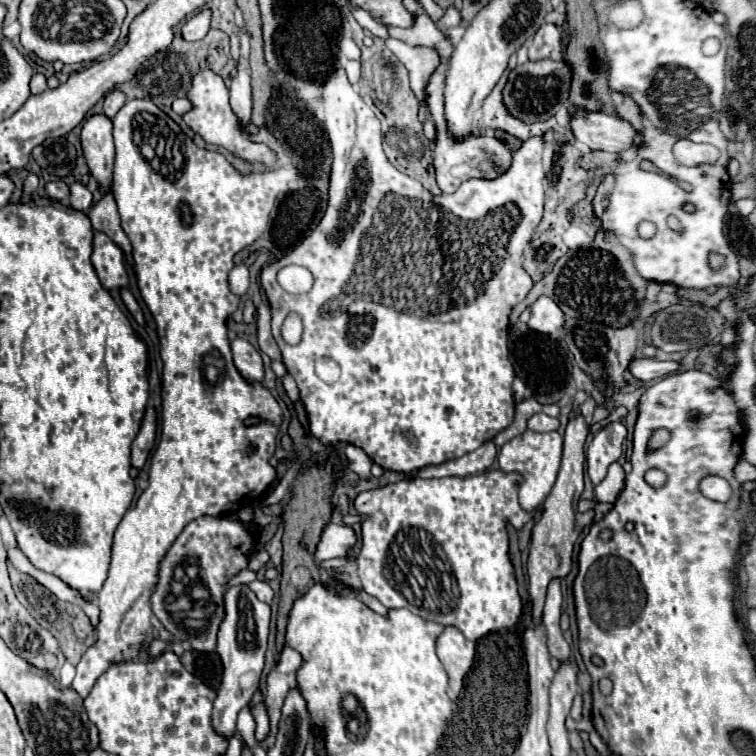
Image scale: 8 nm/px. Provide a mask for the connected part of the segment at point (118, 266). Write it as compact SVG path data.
M94 233L92 239L92 265L100 283L106 289L128 287L128 273L124 267L124 259L120 249L112 243L112 239L104 233Z

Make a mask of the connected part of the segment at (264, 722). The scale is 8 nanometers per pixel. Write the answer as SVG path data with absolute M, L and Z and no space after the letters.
M254 703L254 705L248 705L252 715L254 715L254 721L256 721L256 741L264 741L270 733L270 717L268 717L268 711L266 711L266 705L264 703Z

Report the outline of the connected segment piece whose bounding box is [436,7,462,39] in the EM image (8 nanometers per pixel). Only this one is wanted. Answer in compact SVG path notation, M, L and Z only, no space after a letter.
M446 7L446 9L444 9L444 15L436 21L436 25L438 25L438 29L450 39L448 31L462 25L462 15L460 15L460 11L458 11L456 7Z

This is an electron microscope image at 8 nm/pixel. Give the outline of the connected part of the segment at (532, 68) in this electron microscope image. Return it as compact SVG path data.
M552 59L528 61L510 71L508 81L502 89L502 101L508 109L508 113L524 123L548 121L568 101L570 79L572 79L570 67L564 61L552 61Z

